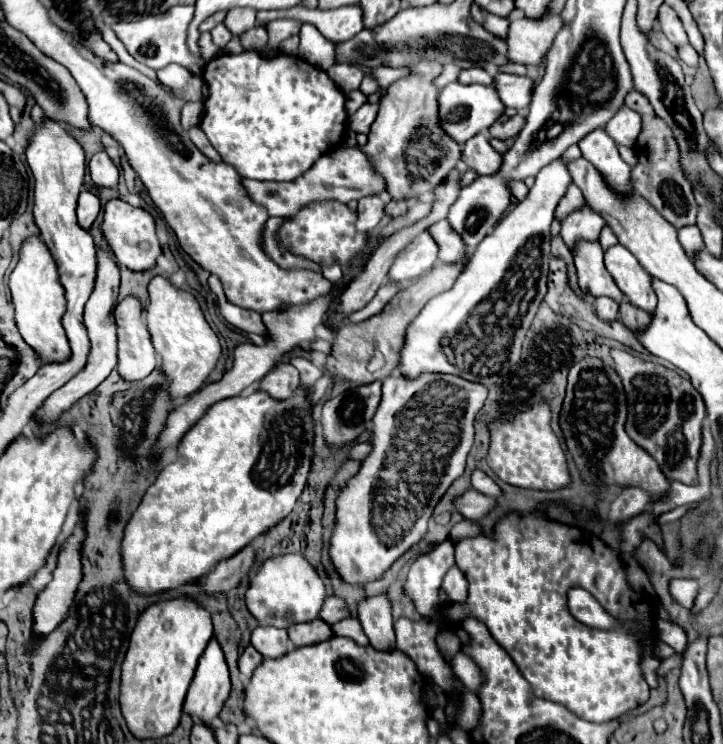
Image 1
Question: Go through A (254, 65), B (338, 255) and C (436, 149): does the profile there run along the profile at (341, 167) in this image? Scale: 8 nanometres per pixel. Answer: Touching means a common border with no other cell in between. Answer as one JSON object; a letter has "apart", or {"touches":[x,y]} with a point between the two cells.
{"A":{"touches":[295,177]},"B":{"touches":[314,202]},"C":{"touches":[373,168]}}

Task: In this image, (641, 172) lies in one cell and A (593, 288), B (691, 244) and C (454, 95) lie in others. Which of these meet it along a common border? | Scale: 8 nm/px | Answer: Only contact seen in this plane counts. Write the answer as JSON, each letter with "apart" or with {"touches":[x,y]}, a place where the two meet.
{"A":"apart","B":{"touches":[686,225]},"C":"apart"}

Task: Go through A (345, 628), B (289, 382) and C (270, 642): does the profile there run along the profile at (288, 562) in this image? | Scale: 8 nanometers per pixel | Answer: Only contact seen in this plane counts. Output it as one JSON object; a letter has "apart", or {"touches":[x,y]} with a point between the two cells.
{"A":"apart","B":"apart","C":{"touches":[272,626]}}

